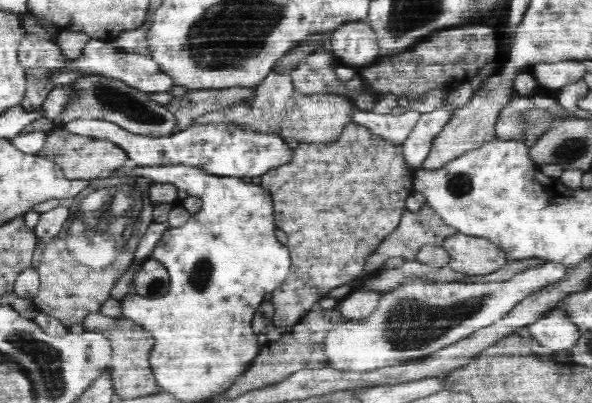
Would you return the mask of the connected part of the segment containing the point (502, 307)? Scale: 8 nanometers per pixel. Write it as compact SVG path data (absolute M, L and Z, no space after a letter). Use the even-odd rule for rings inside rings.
M546 261L536 269L528 268L503 282L441 282L418 276L406 279L390 288L390 293L382 297L378 309L366 320L346 319L345 324L327 333L324 354L328 366L340 371L371 371L426 358L502 319L525 297L560 281L566 271L565 265Z

